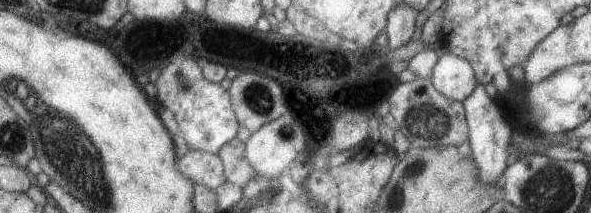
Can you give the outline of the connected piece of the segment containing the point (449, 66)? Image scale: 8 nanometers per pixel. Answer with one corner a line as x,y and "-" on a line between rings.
451,53
439,57
431,75
433,86
452,101
463,102
477,87
477,79
471,65

